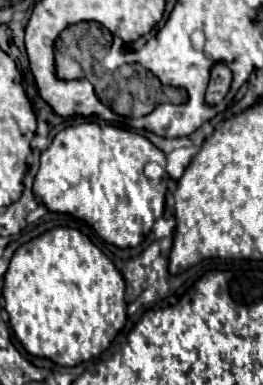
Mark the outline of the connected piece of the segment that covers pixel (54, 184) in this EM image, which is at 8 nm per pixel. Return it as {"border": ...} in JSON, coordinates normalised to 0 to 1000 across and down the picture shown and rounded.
{"border":[[[365,317],[266,327],[266,332],[243,332],[236,343],[221,343],[213,358],[198,364],[198,374],[183,379],[183,390],[160,395],[152,442],[129,462],[129,509],[190,551],[266,556],[266,561],[319,571],[411,634],[433,634],[449,644],[517,644],[555,623],[555,613],[578,597],[578,582],[624,556],[639,452],[624,452],[608,468],[555,462],[555,452],[540,442],[578,416],[631,431],[631,405],[532,348],[510,348],[494,338],[464,338],[464,332],[418,322]]]}

